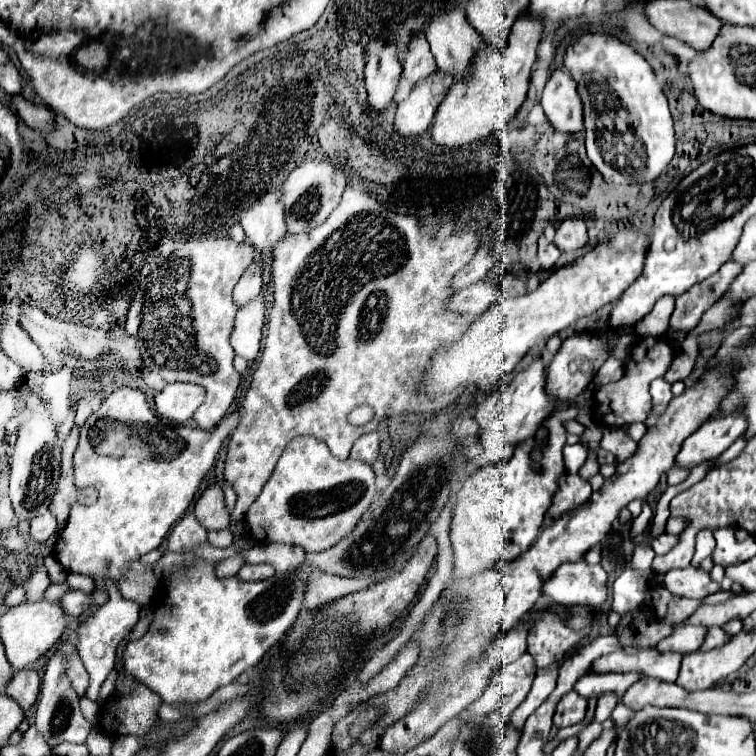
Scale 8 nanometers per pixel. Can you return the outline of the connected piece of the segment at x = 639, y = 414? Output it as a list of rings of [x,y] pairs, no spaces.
[[[645,337],[631,347],[625,375],[615,383],[605,385],[605,391],[609,397],[609,409],[613,411],[613,415],[617,419],[617,427],[625,427],[635,421],[641,421],[641,423],[647,421],[647,417],[651,415],[651,409],[653,409],[653,399],[649,395],[649,383],[653,379],[665,375],[665,371],[669,369],[671,361],[673,361],[673,355],[675,355],[675,351],[673,351],[671,343],[663,337]]]

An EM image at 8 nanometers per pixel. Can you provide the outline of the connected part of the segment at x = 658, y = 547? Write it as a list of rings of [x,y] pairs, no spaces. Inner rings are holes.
[[[661,533],[655,541],[653,541],[653,551],[657,553],[657,555],[665,555],[665,553],[669,553],[675,545],[677,545],[677,539],[679,539],[679,535],[669,535],[669,533]]]

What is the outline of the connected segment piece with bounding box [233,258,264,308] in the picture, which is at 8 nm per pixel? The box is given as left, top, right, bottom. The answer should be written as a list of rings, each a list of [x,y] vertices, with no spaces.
[[[262,258],[253,261],[234,287],[233,299],[239,308],[249,303],[249,301],[256,297],[262,290],[263,270],[264,266]]]

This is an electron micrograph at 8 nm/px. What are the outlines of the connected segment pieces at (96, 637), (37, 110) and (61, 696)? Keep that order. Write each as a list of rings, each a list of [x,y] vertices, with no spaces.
[[[98,578],[95,580],[96,586],[103,587],[109,591],[109,601],[105,605],[101,605],[91,617],[87,617],[85,623],[81,623],[77,627],[75,633],[79,633],[79,645],[77,645],[77,651],[79,651],[79,657],[91,677],[91,685],[89,685],[89,693],[87,697],[97,701],[97,693],[99,693],[99,687],[101,683],[107,679],[107,675],[113,671],[113,663],[115,663],[115,651],[117,651],[117,645],[129,635],[129,631],[135,627],[137,619],[139,619],[139,605],[135,601],[129,601],[129,599],[123,599],[121,593],[117,593],[117,587],[110,578]]]
[[[13,95],[11,97],[11,105],[17,113],[17,117],[31,129],[39,129],[39,131],[51,131],[53,129],[53,113],[43,107],[43,105],[33,105],[27,99],[23,99],[21,95]]]
[[[55,651],[53,657],[47,661],[43,683],[41,683],[41,693],[37,701],[37,711],[35,711],[35,725],[51,747],[61,745],[65,741],[85,743],[91,731],[91,725],[83,719],[79,711],[79,695],[75,693],[71,679],[67,677],[67,655],[63,651]]]

